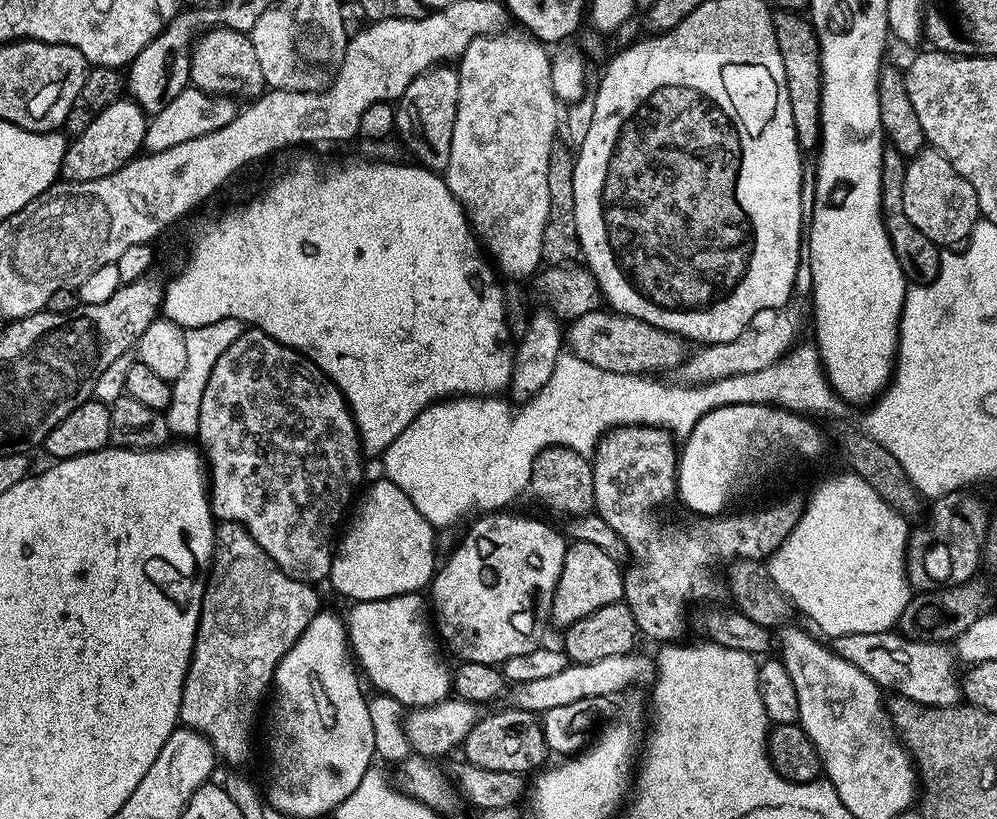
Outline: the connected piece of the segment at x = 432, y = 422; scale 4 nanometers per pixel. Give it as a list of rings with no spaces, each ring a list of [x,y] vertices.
[[[801,343],[799,346],[793,347],[791,351],[780,357],[778,362],[774,362],[770,366],[766,366],[766,370],[758,370],[754,374],[734,374],[728,378],[718,378],[709,384],[698,384],[695,386],[679,386],[675,388],[672,384],[659,384],[659,379],[645,378],[640,374],[629,374],[626,372],[607,372],[598,366],[594,366],[590,362],[586,362],[582,358],[573,356],[571,354],[561,355],[560,359],[556,361],[554,366],[554,374],[550,374],[550,382],[546,382],[546,386],[542,386],[542,390],[537,392],[531,400],[521,403],[520,408],[516,413],[508,410],[507,406],[500,401],[495,395],[491,396],[457,396],[455,398],[445,398],[435,404],[431,404],[429,408],[423,408],[417,416],[412,419],[410,426],[406,426],[406,430],[402,430],[402,434],[398,434],[394,438],[390,438],[390,442],[382,450],[380,457],[374,461],[374,468],[376,468],[375,475],[381,480],[385,480],[390,486],[400,488],[410,498],[410,502],[414,502],[414,506],[418,510],[418,514],[422,514],[422,518],[428,520],[429,525],[433,529],[444,528],[447,524],[452,524],[460,515],[463,514],[467,508],[484,508],[480,510],[504,510],[509,506],[508,503],[519,494],[520,491],[527,489],[530,484],[530,470],[532,463],[537,454],[543,448],[569,448],[581,454],[588,454],[596,447],[596,443],[600,441],[601,436],[605,432],[612,431],[613,428],[623,426],[626,424],[646,424],[649,428],[663,428],[672,433],[673,437],[685,438],[695,428],[695,424],[708,411],[722,406],[730,406],[734,403],[760,403],[779,405],[781,408],[790,409],[793,412],[801,414],[813,414],[818,416],[836,416],[832,418],[840,418],[846,409],[846,401],[832,389],[832,383],[824,374],[824,361],[821,360],[819,352],[811,343]]]

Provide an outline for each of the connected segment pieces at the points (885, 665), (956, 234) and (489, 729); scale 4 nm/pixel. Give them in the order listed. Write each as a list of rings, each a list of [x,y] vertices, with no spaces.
[[[896,630],[855,632],[835,637],[834,650],[846,662],[858,666],[881,690],[892,691],[928,708],[950,708],[962,700],[962,676],[956,673],[958,660],[951,647],[930,640],[914,640]]]
[[[923,150],[907,161],[908,169],[904,175],[902,186],[902,206],[906,210],[906,218],[926,238],[930,238],[937,246],[960,246],[972,234],[976,221],[981,219],[978,206],[978,194],[974,194],[974,186],[950,166],[950,162],[935,150]]]
[[[509,706],[502,708],[501,712],[492,712],[489,716],[484,714],[479,717],[463,740],[463,755],[474,766],[486,770],[528,774],[531,768],[539,769],[545,763],[543,760],[544,752],[546,753],[541,723],[531,712]]]

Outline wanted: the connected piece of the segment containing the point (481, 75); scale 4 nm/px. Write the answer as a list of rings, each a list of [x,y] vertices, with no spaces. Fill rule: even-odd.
[[[524,34],[504,35],[474,38],[458,61],[458,114],[454,118],[454,138],[450,138],[448,167],[442,175],[495,267],[508,276],[528,278],[542,264],[542,230],[546,230],[546,214],[550,214],[546,166],[550,166],[550,150],[558,140],[556,119],[561,105],[552,85],[553,57],[548,56],[549,49]]]

